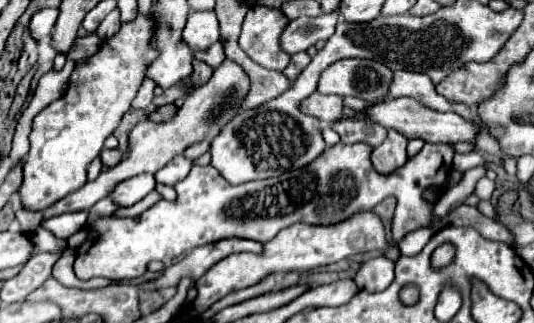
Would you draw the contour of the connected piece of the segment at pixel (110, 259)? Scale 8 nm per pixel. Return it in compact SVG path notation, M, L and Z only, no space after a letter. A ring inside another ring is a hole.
M337 143L329 149L325 149L317 161L311 161L311 165L307 165L303 169L295 169L291 173L283 173L279 177L271 177L271 179L263 179L263 181L247 181L243 185L227 183L213 165L207 165L207 167L193 165L189 175L175 185L175 191L177 191L175 201L161 199L151 209L137 215L135 219L119 219L117 221L115 217L101 217L93 225L89 225L91 233L89 233L89 239L77 249L77 259L73 264L74 273L81 281L87 281L93 277L135 279L135 277L145 275L147 265L153 259L173 261L187 251L193 251L197 247L211 245L211 243L217 243L217 241L229 239L229 237L243 237L243 239L253 239L253 241L265 243L265 241L273 239L281 229L285 229L293 223L299 223L299 221L309 223L309 225L337 225L361 211L373 211L373 207L379 201L383 201L385 197L397 199L397 209L395 209L395 215L391 221L391 235L393 235L395 243L399 243L409 231L415 231L415 229L431 227L431 229L439 231L447 225L457 225L457 227L465 225L465 227L477 229L489 241L501 241L509 247L515 247L515 239L513 239L511 231L507 231L505 225L495 223L489 217L485 217L477 207L461 203L457 209L453 209L445 217L437 217L433 213L437 201L425 201L423 193L429 187L445 187L447 185L447 175L449 175L451 161L455 155L453 145L425 143L425 147L415 157L411 157L407 161L407 165L403 165L403 169L399 169L399 173L393 173L391 177L383 177L383 175L375 173L375 169L369 161L369 153L371 153L371 147L363 145L363 143L359 143L359 145Z

